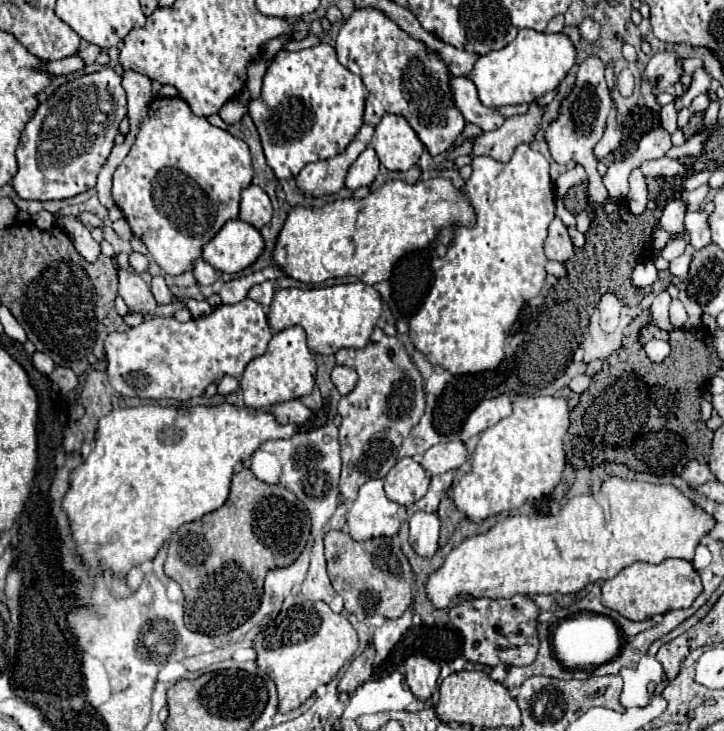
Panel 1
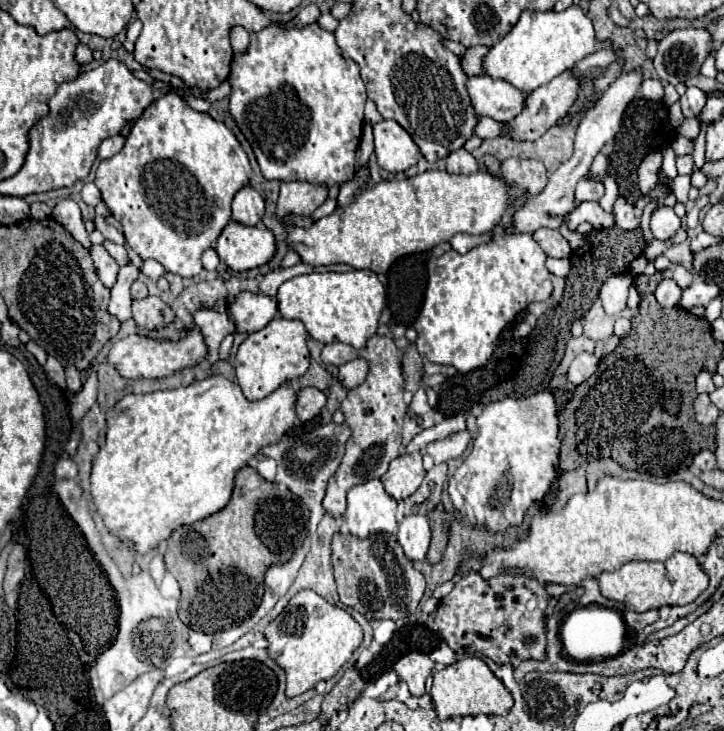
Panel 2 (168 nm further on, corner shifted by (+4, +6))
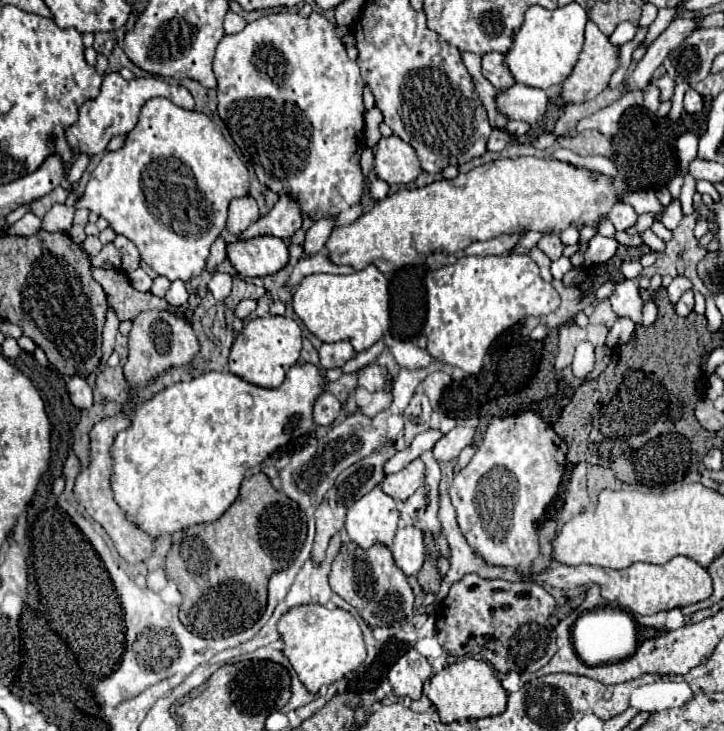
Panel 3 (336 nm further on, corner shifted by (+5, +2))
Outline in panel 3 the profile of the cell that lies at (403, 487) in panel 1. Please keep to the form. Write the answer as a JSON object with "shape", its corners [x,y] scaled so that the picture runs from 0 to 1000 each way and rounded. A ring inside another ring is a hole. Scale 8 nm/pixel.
{"shape":[[[573,628],[551,647],[535,650],[526,661],[526,669],[546,685],[559,685],[584,661],[584,653],[587,653],[587,636],[581,628]]]}

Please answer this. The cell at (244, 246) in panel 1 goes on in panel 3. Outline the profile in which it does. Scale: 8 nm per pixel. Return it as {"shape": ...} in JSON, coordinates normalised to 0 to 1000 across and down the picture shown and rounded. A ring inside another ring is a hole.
{"shape":[[[352,324],[314,335],[314,352],[336,379],[366,379],[388,371],[399,357],[396,332],[385,324]]]}

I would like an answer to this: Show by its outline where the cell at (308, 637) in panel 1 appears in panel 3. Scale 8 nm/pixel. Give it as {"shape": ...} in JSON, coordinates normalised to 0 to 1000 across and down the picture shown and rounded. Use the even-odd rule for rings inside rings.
{"shape":[[[416,828],[413,833],[402,833],[402,839],[391,841],[383,855],[388,874],[391,874],[391,893],[402,904],[405,915],[410,918],[413,929],[424,940],[424,945],[438,948],[446,937],[457,937],[474,929],[479,921],[490,918],[504,904],[504,877],[493,847],[477,833],[452,833],[446,828]]]}

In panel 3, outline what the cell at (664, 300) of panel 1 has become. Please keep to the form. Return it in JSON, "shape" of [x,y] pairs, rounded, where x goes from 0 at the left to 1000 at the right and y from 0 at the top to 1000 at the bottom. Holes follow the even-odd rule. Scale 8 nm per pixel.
{"shape":[[[932,379],[932,382],[927,384],[924,395],[921,395],[927,415],[935,415],[935,412],[938,412],[938,406],[941,406],[946,398],[952,398],[954,393],[957,393],[957,390],[954,390],[954,384],[952,384],[949,379]]]}

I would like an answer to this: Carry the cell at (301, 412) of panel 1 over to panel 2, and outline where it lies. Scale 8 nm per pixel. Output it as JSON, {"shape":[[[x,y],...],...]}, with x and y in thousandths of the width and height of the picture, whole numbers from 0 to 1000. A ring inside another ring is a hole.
{"shape":[[[420,529],[412,535],[412,546],[409,546],[409,568],[412,573],[428,576],[434,573],[442,560],[450,554],[450,540],[445,535],[439,535],[436,529]]]}

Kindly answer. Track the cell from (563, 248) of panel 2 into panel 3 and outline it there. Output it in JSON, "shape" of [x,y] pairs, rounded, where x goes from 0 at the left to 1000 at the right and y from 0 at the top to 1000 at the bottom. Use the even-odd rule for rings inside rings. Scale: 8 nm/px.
{"shape":[[[750,321],[747,330],[742,332],[742,338],[744,338],[761,357],[772,354],[775,346],[778,346],[778,332],[775,332],[772,321]]]}

